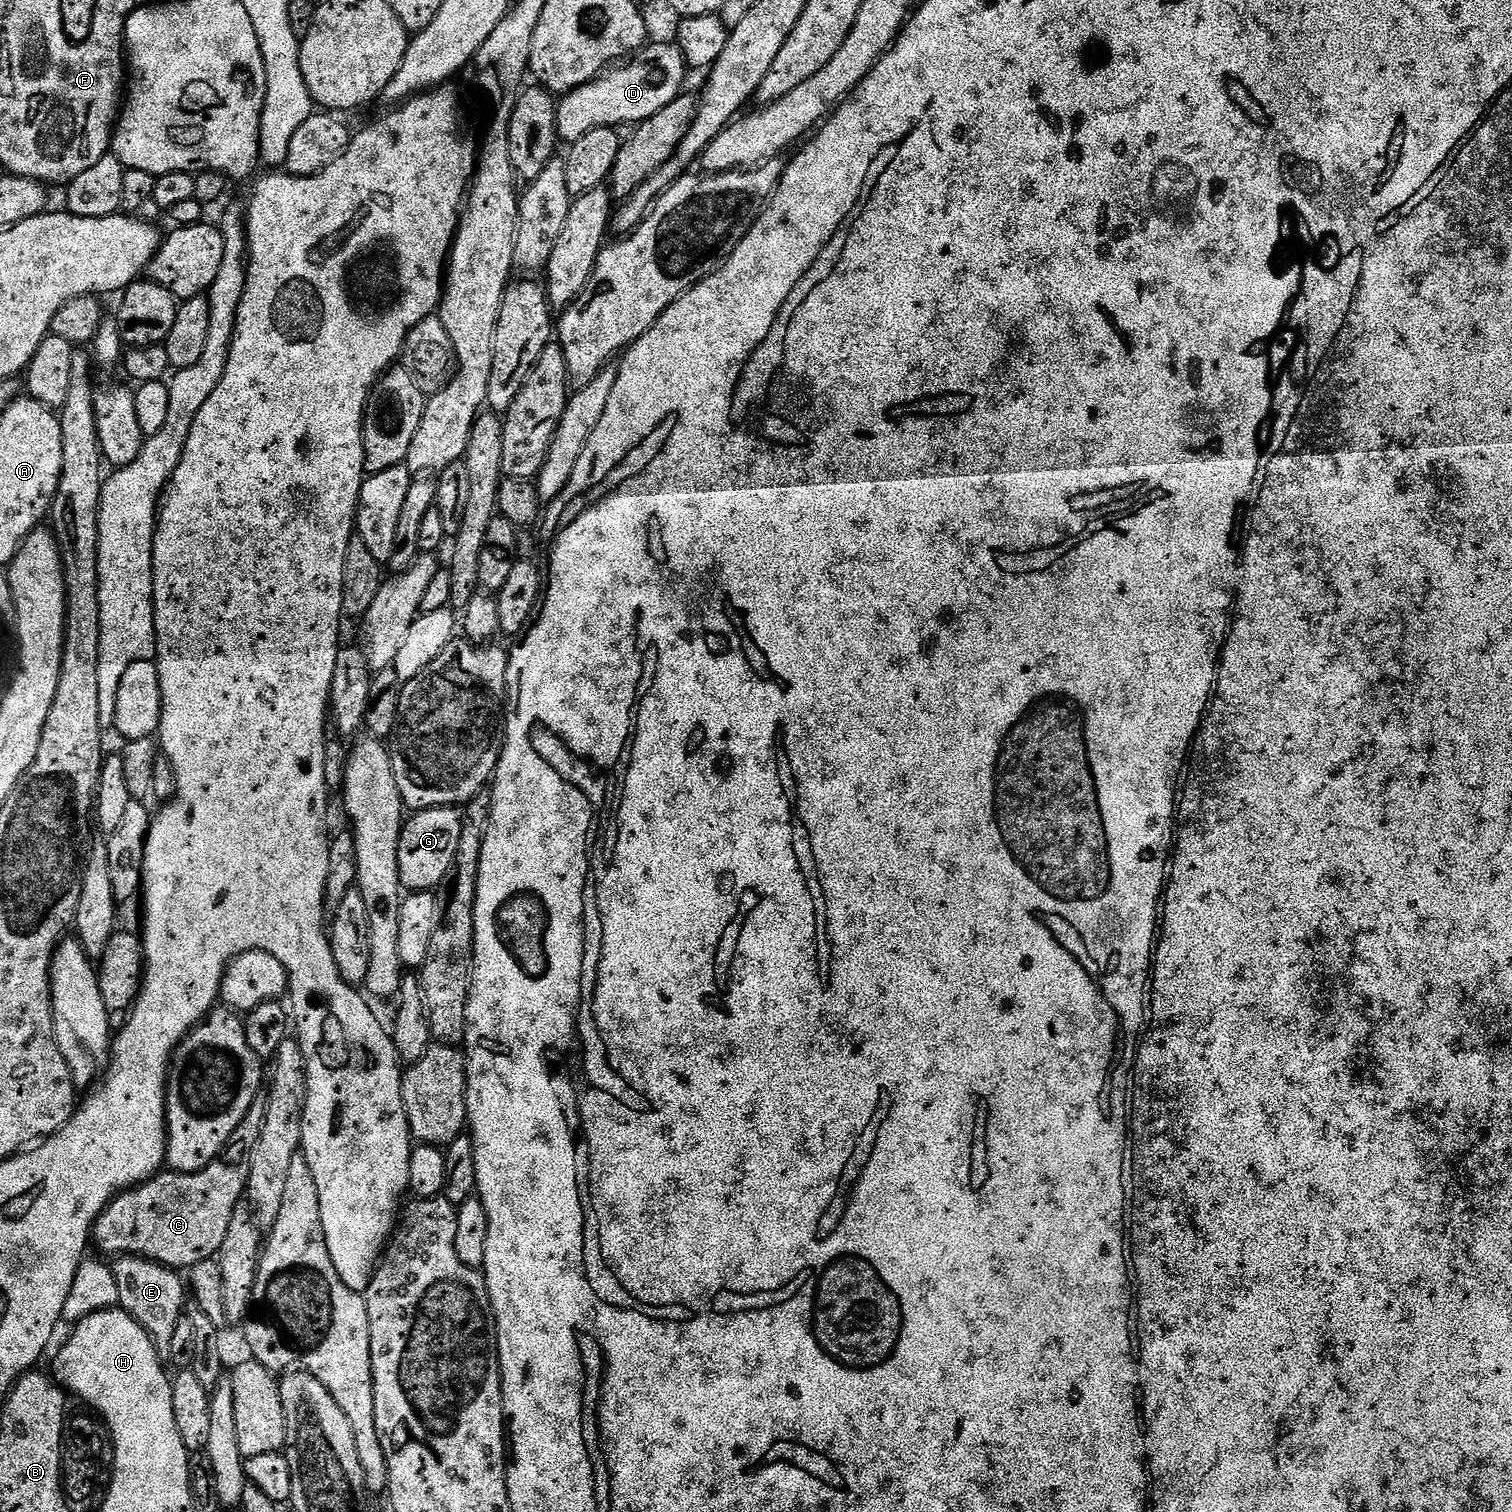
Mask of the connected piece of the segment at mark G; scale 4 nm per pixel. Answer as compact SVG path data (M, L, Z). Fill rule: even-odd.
M459 807L427 808L409 815L405 819L404 827L400 829L398 842L398 874L401 885L408 892L430 892L439 889L458 854L458 838L462 838L462 812Z

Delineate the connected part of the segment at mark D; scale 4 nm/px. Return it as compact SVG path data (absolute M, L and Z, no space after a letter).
M649 42L623 66L613 67L589 84L578 86L573 92L565 92L559 97L556 106L557 137L571 142L582 138L582 134L587 134L589 130L619 129L620 124L635 126L646 118L654 118L662 106L670 106L670 102L685 91L684 75L689 72L690 67L678 43Z

